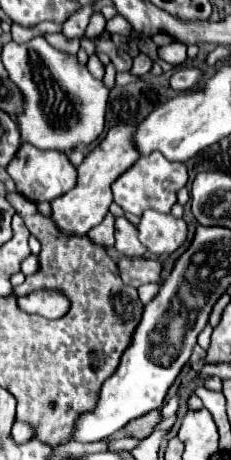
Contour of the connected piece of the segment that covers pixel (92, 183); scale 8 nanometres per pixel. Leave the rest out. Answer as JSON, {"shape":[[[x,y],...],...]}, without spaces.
{"shape":[[[135,125],[111,127],[109,133],[105,135],[105,139],[101,139],[101,143],[77,167],[77,175],[79,175],[77,185],[69,193],[51,201],[51,207],[53,207],[51,217],[63,233],[87,235],[89,229],[99,225],[99,221],[107,215],[109,205],[113,203],[111,183],[139,159],[139,151],[133,145],[133,135],[135,135]]]}

